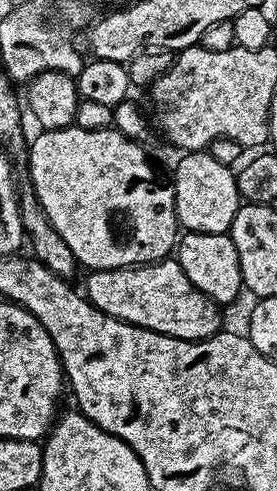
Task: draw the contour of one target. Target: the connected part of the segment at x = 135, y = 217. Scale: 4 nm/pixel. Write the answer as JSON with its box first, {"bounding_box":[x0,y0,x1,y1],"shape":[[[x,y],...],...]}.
{"bounding_box":[26,124,177,271],"shape":[[[72,124],[63,127],[60,130],[43,130],[35,139],[30,139],[29,153],[26,155],[27,166],[31,169],[30,189],[35,191],[37,200],[41,204],[41,208],[45,212],[45,216],[53,224],[53,228],[57,228],[57,232],[61,236],[61,240],[65,240],[65,244],[69,244],[69,248],[73,252],[76,263],[80,267],[87,266],[88,271],[92,270],[122,270],[129,266],[146,266],[148,262],[160,262],[161,259],[168,257],[176,249],[177,246],[177,223],[175,221],[175,188],[170,177],[167,178],[163,174],[155,171],[153,163],[147,159],[147,154],[142,150],[138,141],[132,141],[122,134],[116,128],[109,130],[86,130],[80,124]]]}

